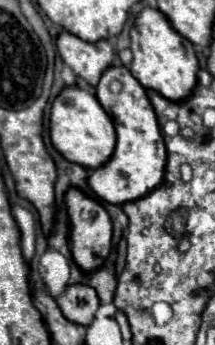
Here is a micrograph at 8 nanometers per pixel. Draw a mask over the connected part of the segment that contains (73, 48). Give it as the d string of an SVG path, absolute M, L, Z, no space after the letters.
M62 31L58 35L56 45L58 45L60 57L68 67L72 67L76 77L84 79L92 87L96 87L96 83L100 81L100 75L108 67L112 67L116 59L116 49L110 41L86 43L76 35Z

